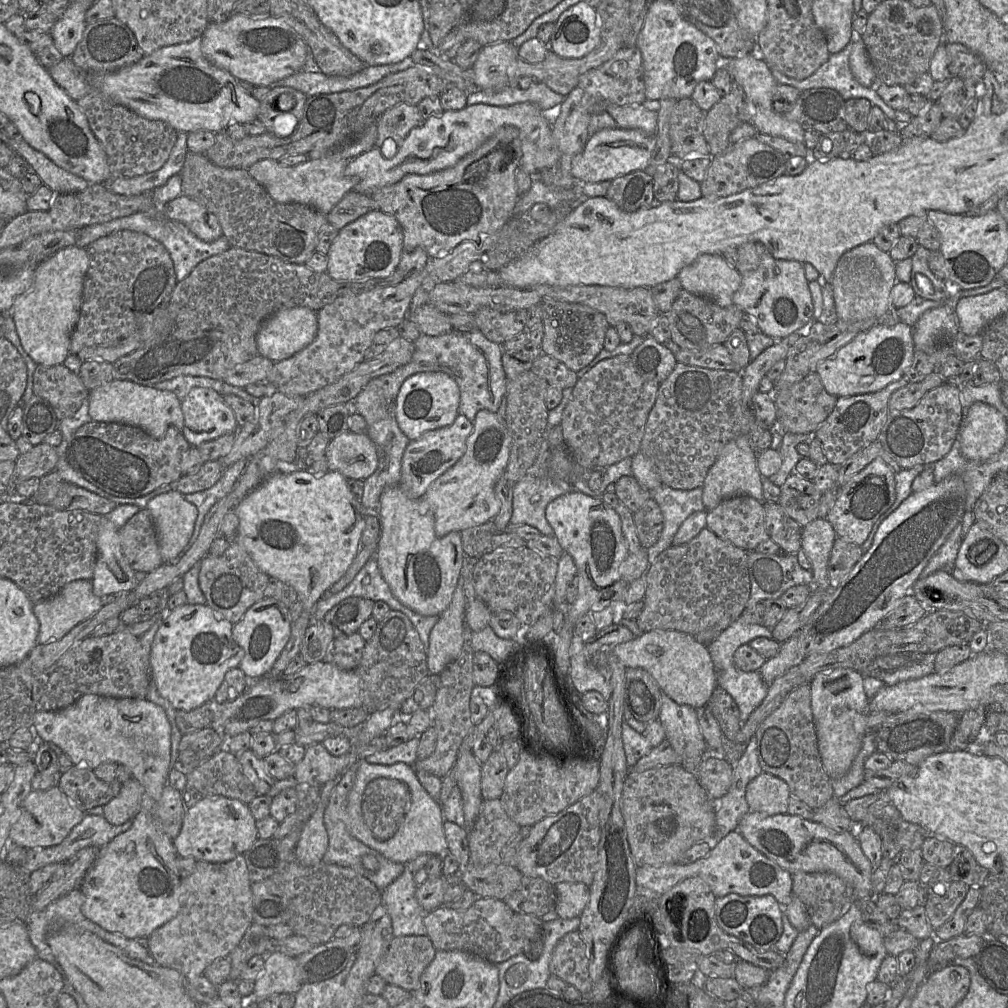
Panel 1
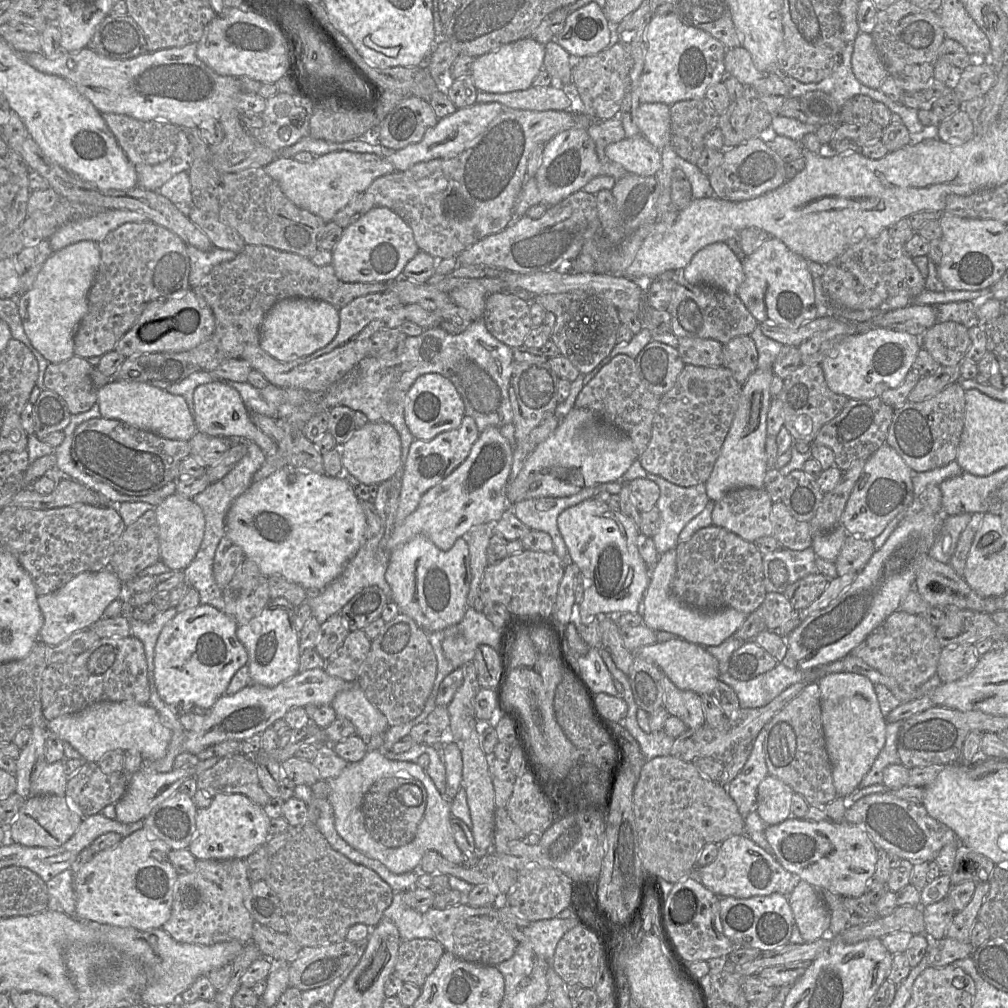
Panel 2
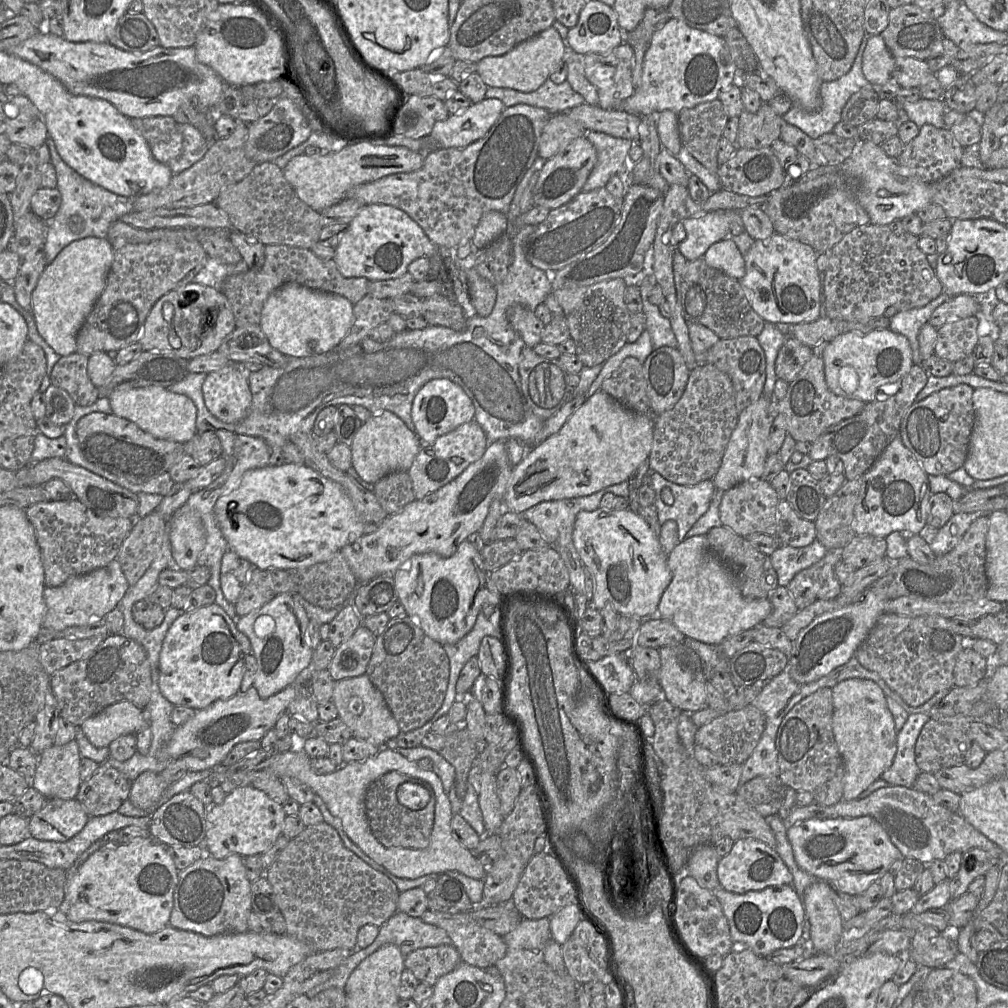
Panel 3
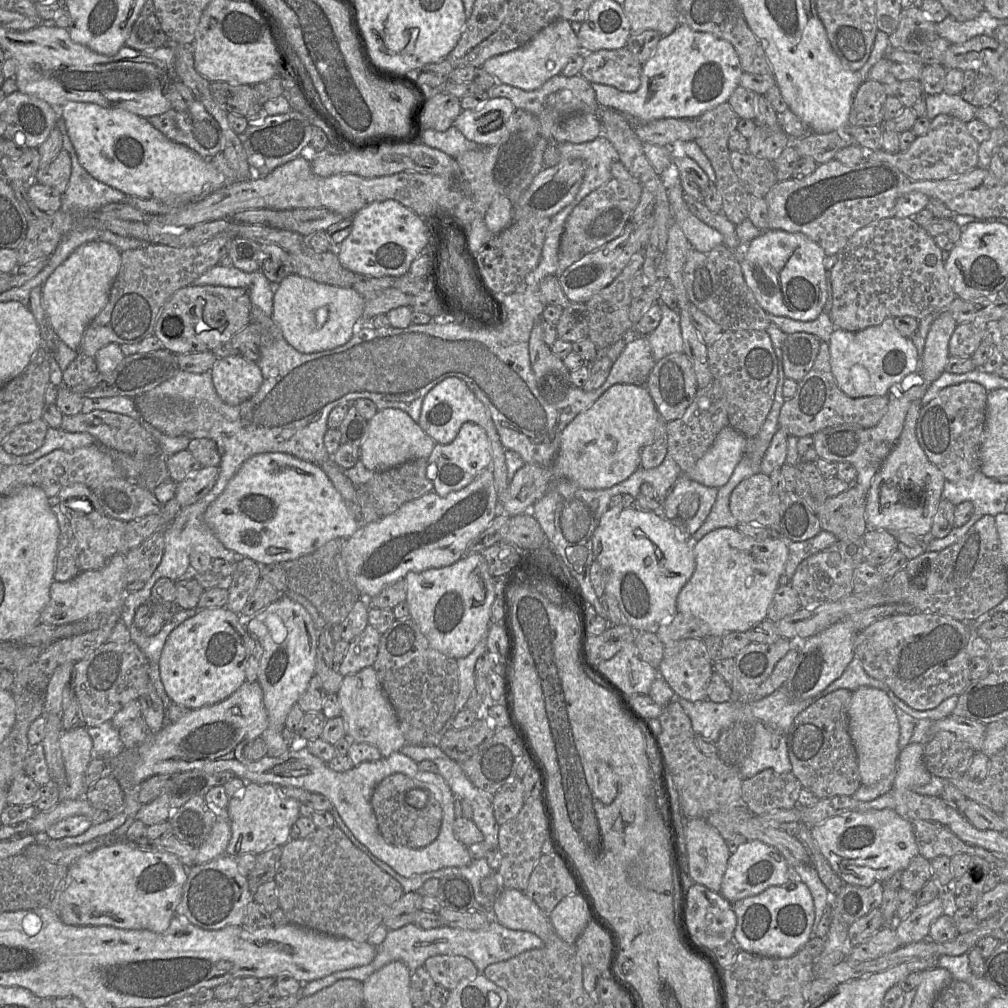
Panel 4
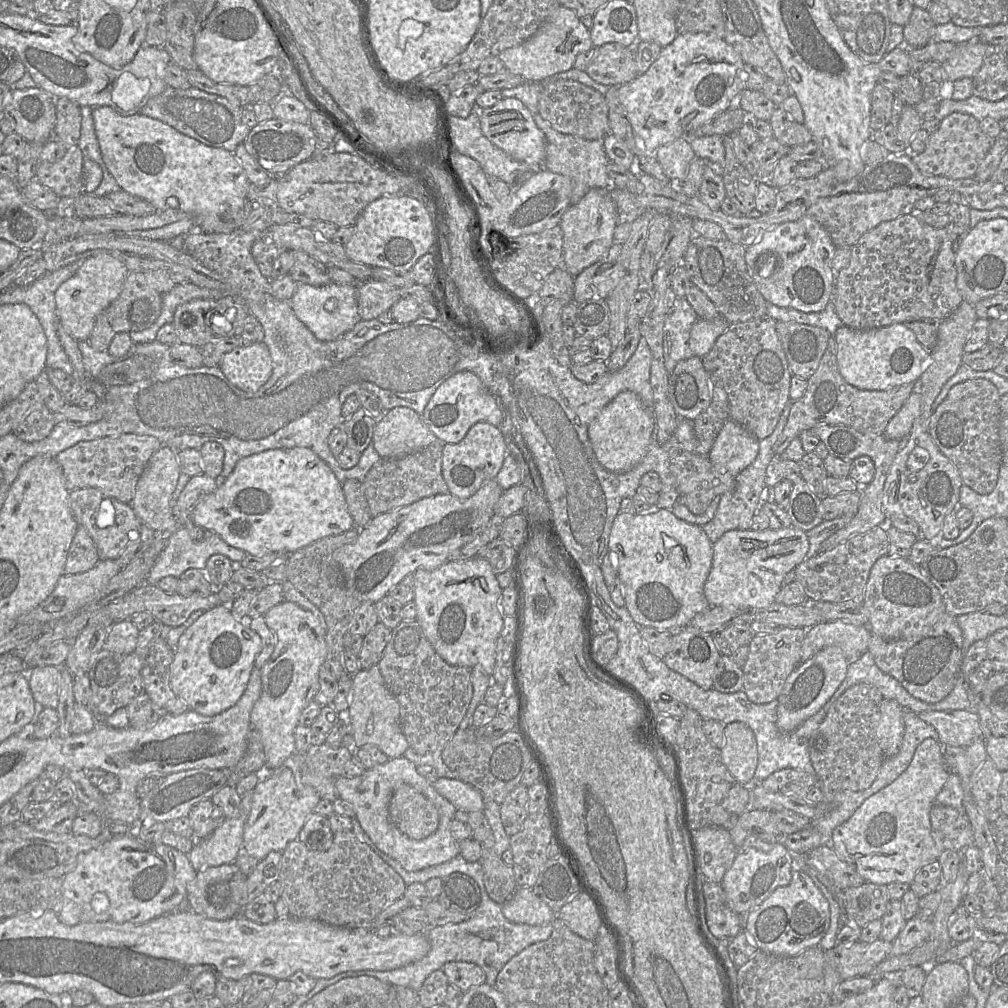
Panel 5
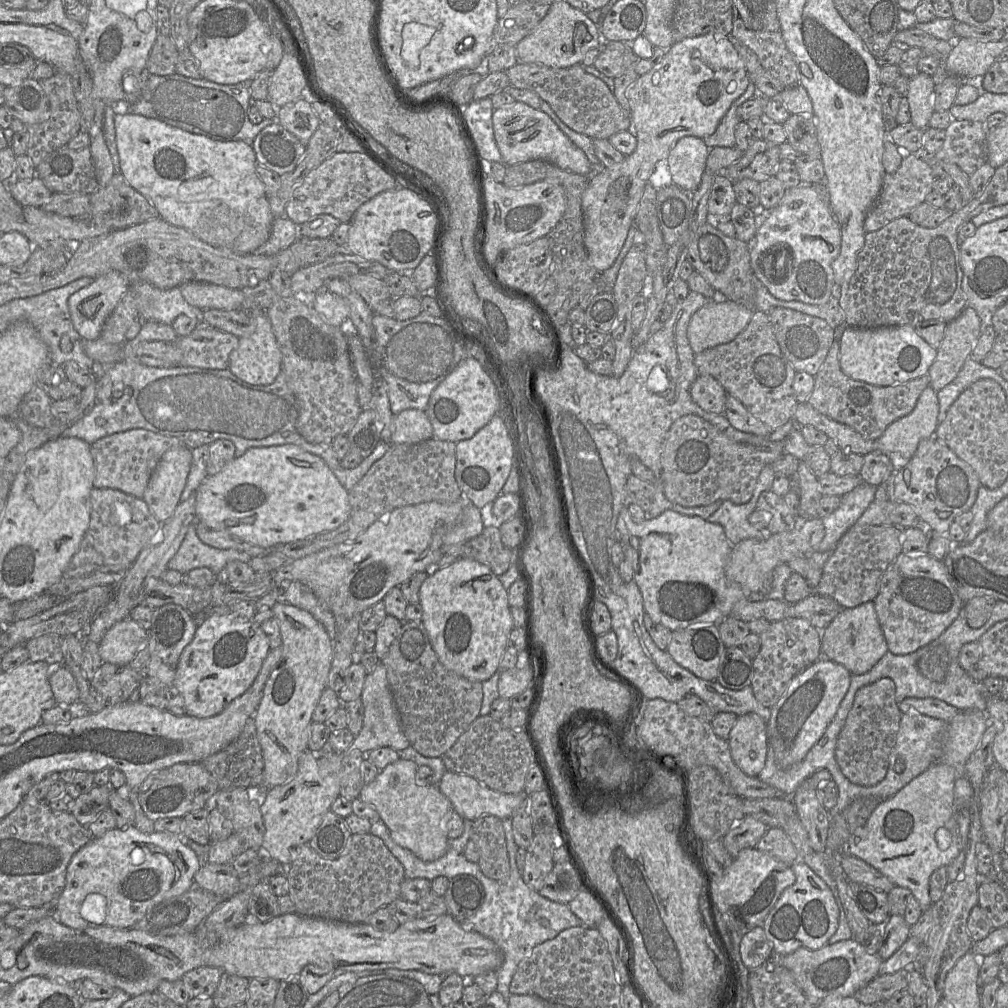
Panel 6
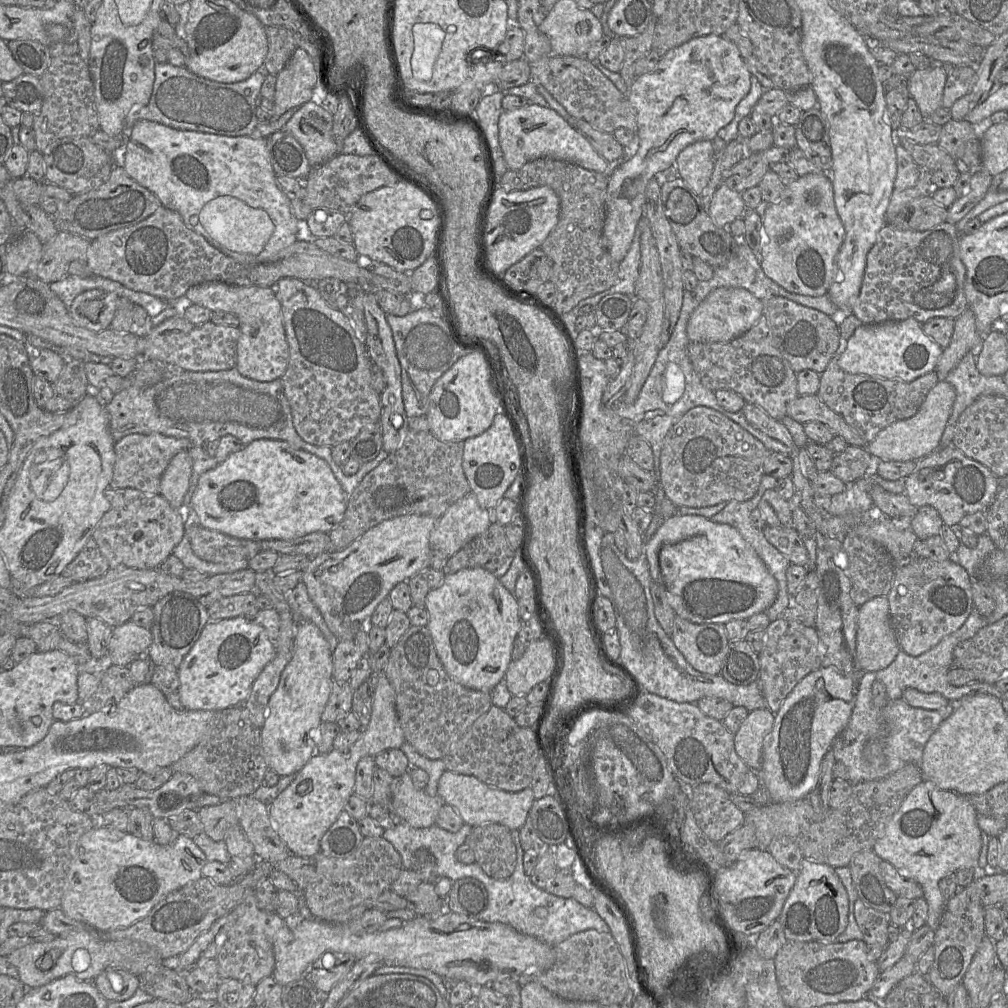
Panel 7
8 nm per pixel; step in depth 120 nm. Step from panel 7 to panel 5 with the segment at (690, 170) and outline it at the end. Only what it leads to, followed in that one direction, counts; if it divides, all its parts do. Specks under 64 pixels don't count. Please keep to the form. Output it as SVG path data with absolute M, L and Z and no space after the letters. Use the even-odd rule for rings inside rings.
M681 137L659 147L655 152L656 160L671 181L683 180L690 163L696 158L690 141Z

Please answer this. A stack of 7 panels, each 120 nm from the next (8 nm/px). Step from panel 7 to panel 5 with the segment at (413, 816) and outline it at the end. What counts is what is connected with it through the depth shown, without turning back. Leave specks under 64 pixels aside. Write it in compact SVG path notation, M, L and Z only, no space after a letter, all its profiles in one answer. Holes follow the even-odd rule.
M405 756L389 759L384 764L367 769L362 775L337 778L335 788L339 799L350 802L355 810L355 819L370 837L376 847L396 860L405 870L415 872L427 867L445 863L459 852L459 842L451 834L450 826L455 818L456 808L441 796L425 777L417 772L417 766ZM402 784L408 784L426 796L437 808L440 822L438 829L431 836L414 840L402 833L389 818L389 803L394 791Z

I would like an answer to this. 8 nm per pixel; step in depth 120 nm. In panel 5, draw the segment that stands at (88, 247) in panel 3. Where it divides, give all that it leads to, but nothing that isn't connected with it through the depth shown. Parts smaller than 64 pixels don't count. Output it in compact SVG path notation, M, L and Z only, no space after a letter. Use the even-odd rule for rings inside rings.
M100 253L86 258L74 276L63 282L55 292L56 309L61 325L78 342L87 341L97 317L117 299L127 274L126 265L118 258Z

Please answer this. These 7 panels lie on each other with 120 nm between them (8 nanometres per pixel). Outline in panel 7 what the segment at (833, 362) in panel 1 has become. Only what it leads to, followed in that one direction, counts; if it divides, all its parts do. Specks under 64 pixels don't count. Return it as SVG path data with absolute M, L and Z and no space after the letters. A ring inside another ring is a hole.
M914 318L862 324L848 339L845 351L838 357L840 368L850 374L864 374L884 379L911 382L935 371L944 348L922 329L923 323Z

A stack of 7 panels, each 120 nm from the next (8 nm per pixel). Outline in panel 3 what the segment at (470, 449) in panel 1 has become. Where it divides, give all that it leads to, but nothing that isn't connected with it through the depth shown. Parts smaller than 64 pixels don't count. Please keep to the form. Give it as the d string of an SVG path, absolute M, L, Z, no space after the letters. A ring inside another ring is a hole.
M504 441L490 443L483 456L469 465L457 478L437 491L406 505L398 513L387 516L382 525L371 534L363 534L356 541L341 549L352 573L359 584L394 572L410 557L423 553L435 553L441 557L452 556L461 542L474 537L481 529L494 499L502 499L508 486L513 466L511 465Z

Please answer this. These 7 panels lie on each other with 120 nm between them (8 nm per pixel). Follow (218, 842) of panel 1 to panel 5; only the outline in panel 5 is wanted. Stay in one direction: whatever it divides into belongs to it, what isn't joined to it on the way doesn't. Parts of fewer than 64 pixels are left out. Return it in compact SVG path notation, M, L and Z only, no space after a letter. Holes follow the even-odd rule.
M290 769L269 770L268 776L253 789L251 809L244 825L242 851L259 861L272 851L282 852L290 842L298 840L300 830L320 800L315 789L296 779Z

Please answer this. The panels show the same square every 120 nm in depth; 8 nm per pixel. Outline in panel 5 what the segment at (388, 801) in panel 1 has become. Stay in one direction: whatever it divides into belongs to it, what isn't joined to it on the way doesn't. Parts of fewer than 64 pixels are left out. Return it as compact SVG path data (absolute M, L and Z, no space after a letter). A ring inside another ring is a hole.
M408 784L400 785L389 803L391 822L414 840L425 839L436 832L440 817L434 804Z

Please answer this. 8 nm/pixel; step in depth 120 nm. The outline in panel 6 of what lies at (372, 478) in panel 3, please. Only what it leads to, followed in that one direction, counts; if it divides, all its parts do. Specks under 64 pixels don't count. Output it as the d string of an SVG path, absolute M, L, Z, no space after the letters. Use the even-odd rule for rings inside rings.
M410 408L395 415L390 444L417 444L433 437L433 428L425 411Z

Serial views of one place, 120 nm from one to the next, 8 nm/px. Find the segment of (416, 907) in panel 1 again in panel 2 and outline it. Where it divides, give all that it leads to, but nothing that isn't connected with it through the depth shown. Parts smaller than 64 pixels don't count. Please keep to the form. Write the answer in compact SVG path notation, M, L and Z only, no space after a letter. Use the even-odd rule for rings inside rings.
M395 892L384 917L391 920L399 931L401 941L435 939L435 934L424 915L409 907L404 901L404 892Z

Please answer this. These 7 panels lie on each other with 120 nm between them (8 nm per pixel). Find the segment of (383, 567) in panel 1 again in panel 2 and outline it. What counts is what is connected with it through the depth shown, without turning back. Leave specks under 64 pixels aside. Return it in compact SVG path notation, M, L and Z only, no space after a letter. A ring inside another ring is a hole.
M417 535L390 553L385 579L391 588L391 600L399 606L400 611L412 618L424 632L439 631L458 624L469 608L467 597L472 573L468 543L460 537L451 549L442 551L426 536Z

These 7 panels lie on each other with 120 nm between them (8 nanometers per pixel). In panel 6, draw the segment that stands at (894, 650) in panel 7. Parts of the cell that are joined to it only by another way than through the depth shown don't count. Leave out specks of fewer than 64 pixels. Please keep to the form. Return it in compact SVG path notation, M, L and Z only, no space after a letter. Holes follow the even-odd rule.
M873 601L854 608L844 608L821 630L821 656L842 664L852 675L867 673L887 652L887 642L879 624Z

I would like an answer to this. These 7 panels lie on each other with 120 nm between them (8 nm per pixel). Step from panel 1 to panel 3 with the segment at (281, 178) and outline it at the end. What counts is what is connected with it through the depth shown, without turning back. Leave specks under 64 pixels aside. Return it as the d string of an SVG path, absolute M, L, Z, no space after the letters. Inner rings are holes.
M364 141L352 143L336 152L295 156L287 163L283 174L297 196L314 211L320 213L346 198L350 190L360 184L376 181L391 174L420 169L424 158L425 153L414 152L406 147Z

